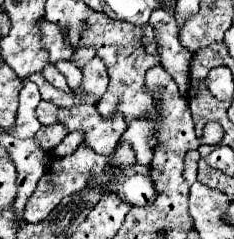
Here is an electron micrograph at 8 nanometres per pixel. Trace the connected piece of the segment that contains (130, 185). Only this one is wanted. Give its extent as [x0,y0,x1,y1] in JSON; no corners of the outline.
[89,165,157,207]

